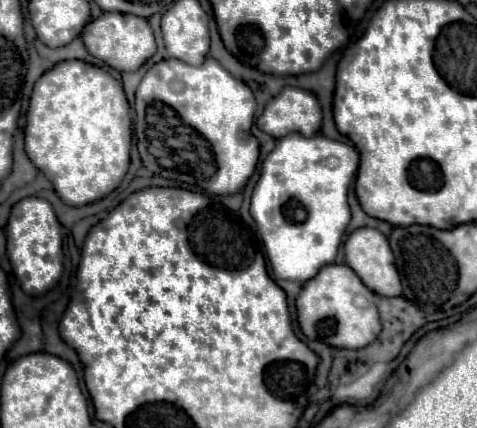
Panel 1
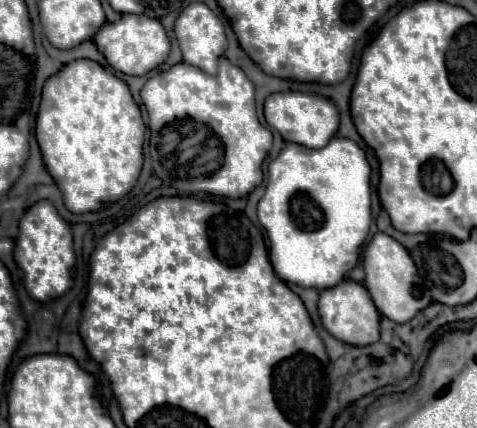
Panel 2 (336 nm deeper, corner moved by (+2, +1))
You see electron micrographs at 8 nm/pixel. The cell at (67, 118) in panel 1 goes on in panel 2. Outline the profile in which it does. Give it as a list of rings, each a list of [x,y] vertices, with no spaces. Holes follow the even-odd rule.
[[[72,60],[46,80],[36,116],[36,140],[50,176],[64,196],[64,206],[74,214],[96,212],[102,204],[120,200],[132,190],[142,170],[144,122],[140,108],[136,106],[126,82],[92,60]]]

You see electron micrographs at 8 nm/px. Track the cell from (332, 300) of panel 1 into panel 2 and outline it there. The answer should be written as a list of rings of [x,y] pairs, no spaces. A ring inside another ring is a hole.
[[[342,280],[340,284],[326,288],[320,292],[318,300],[318,314],[322,320],[322,326],[338,340],[352,344],[352,346],[368,346],[380,338],[378,326],[380,326],[380,312],[372,304],[368,290],[354,282],[354,280]]]

